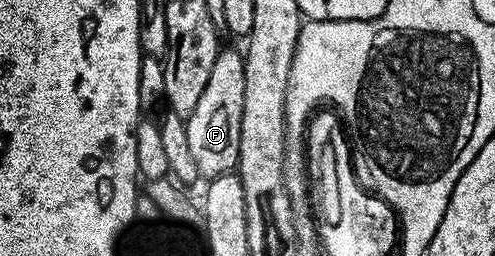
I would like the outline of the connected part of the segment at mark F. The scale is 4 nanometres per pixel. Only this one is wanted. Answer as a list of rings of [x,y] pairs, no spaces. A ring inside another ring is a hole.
[[[240,49],[218,53],[215,68],[211,68],[211,80],[199,96],[199,105],[187,119],[187,141],[197,165],[198,175],[208,180],[230,173],[237,165],[239,156],[239,128],[243,116],[243,68],[245,60]]]

